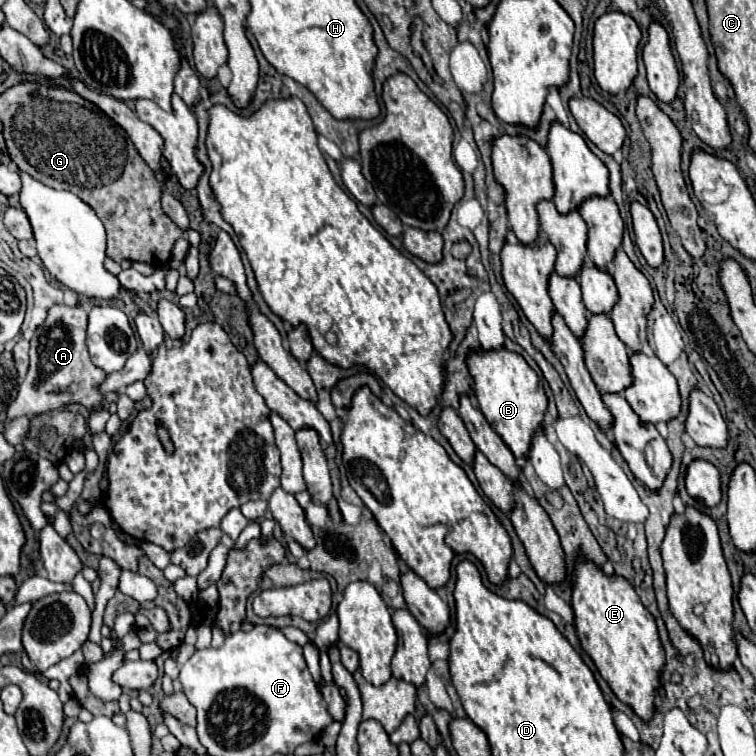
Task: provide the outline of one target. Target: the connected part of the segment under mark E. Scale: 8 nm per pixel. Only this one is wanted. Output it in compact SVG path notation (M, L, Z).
M576 559L572 575L572 611L580 645L592 657L600 675L622 703L630 705L644 721L650 721L654 699L662 685L664 649L660 645L656 621L640 603L634 587L620 575L606 575L592 561Z

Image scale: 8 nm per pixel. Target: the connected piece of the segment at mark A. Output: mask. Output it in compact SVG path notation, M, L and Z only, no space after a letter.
M52 305L48 309L46 321L34 331L30 339L30 369L26 379L20 383L16 399L8 407L8 419L22 415L38 415L46 411L60 411L72 405L82 405L86 409L100 409L104 395L100 385L106 373L94 367L86 349L86 311L76 305Z

